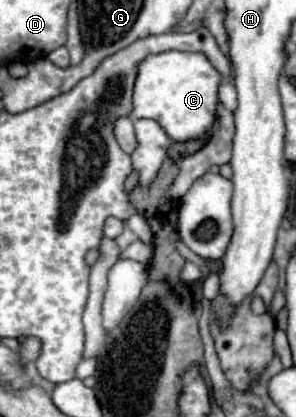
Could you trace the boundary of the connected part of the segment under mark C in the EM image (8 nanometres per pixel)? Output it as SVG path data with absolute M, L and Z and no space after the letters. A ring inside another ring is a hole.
M169 50L147 56L135 80L133 118L157 120L175 142L203 138L217 118L217 88L223 80L201 52Z

